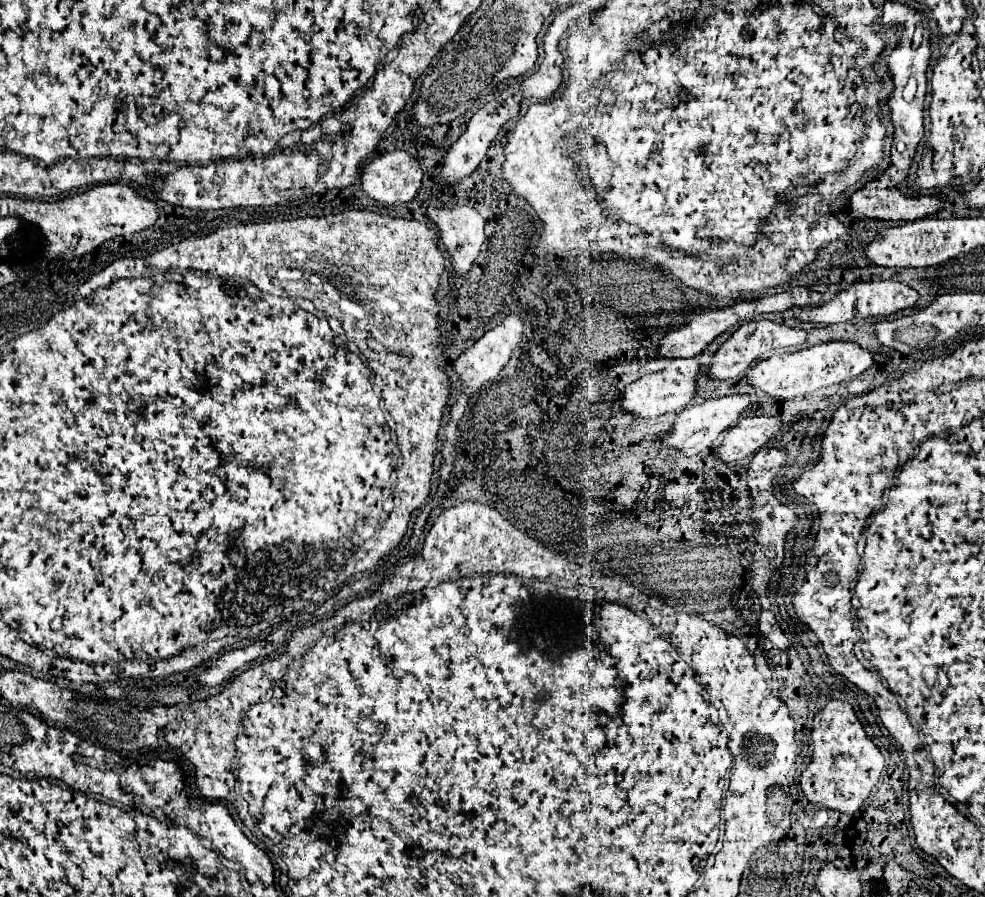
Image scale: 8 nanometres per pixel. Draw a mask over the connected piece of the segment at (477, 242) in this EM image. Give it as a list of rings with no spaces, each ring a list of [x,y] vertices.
[[[455,205],[453,209],[429,209],[427,217],[437,225],[441,243],[451,255],[455,273],[469,273],[485,239],[483,217],[469,205]]]

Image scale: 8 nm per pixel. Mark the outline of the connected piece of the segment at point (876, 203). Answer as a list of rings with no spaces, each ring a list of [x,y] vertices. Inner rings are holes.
[[[871,183],[855,191],[849,199],[847,211],[853,219],[877,221],[915,221],[937,213],[943,207],[941,197],[903,197],[899,189],[875,189]]]

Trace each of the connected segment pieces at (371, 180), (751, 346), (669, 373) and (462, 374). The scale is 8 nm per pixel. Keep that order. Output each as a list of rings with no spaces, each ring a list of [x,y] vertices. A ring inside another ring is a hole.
[[[393,151],[375,157],[365,165],[361,187],[365,195],[383,205],[407,203],[421,189],[423,171],[415,157],[405,151]]]
[[[751,321],[751,323],[743,323],[737,331],[731,333],[731,337],[719,347],[719,351],[711,359],[711,363],[709,363],[709,377],[711,379],[719,379],[719,381],[743,377],[745,371],[749,369],[749,365],[757,357],[761,357],[765,351],[799,347],[799,345],[805,343],[805,339],[807,339],[807,331],[805,329],[793,329],[793,327],[787,327],[783,323],[775,323],[775,321]]]
[[[675,359],[671,361],[663,371],[651,373],[651,375],[643,375],[641,379],[633,381],[631,385],[627,385],[623,389],[621,395],[621,407],[625,413],[637,415],[641,419],[655,419],[661,417],[665,413],[679,413],[685,407],[689,407],[689,403],[695,397],[695,381],[699,377],[699,367],[695,365],[695,359]]]
[[[509,315],[499,327],[487,331],[483,337],[479,337],[475,341],[475,345],[471,345],[465,353],[461,353],[453,363],[453,371],[459,375],[459,381],[463,385],[463,391],[469,397],[479,391],[486,383],[493,381],[501,369],[507,365],[513,349],[523,341],[523,321],[519,315]]]

